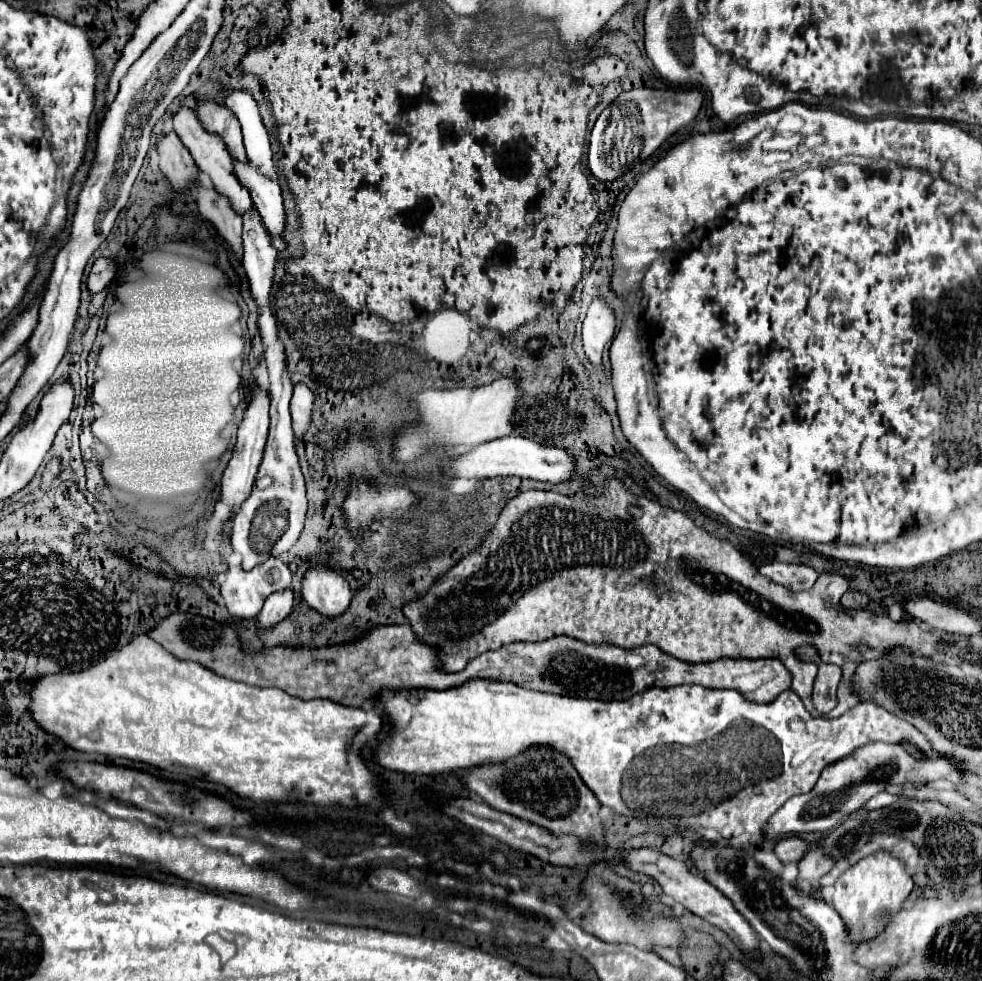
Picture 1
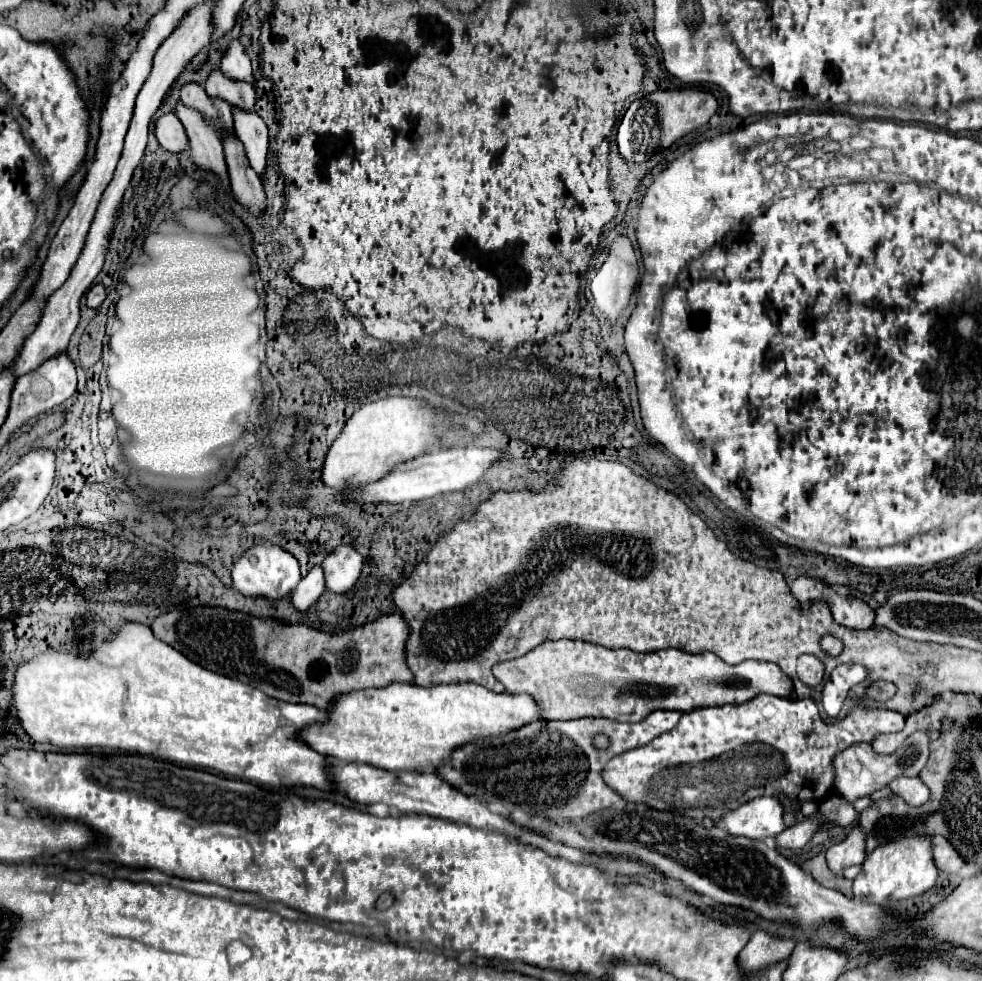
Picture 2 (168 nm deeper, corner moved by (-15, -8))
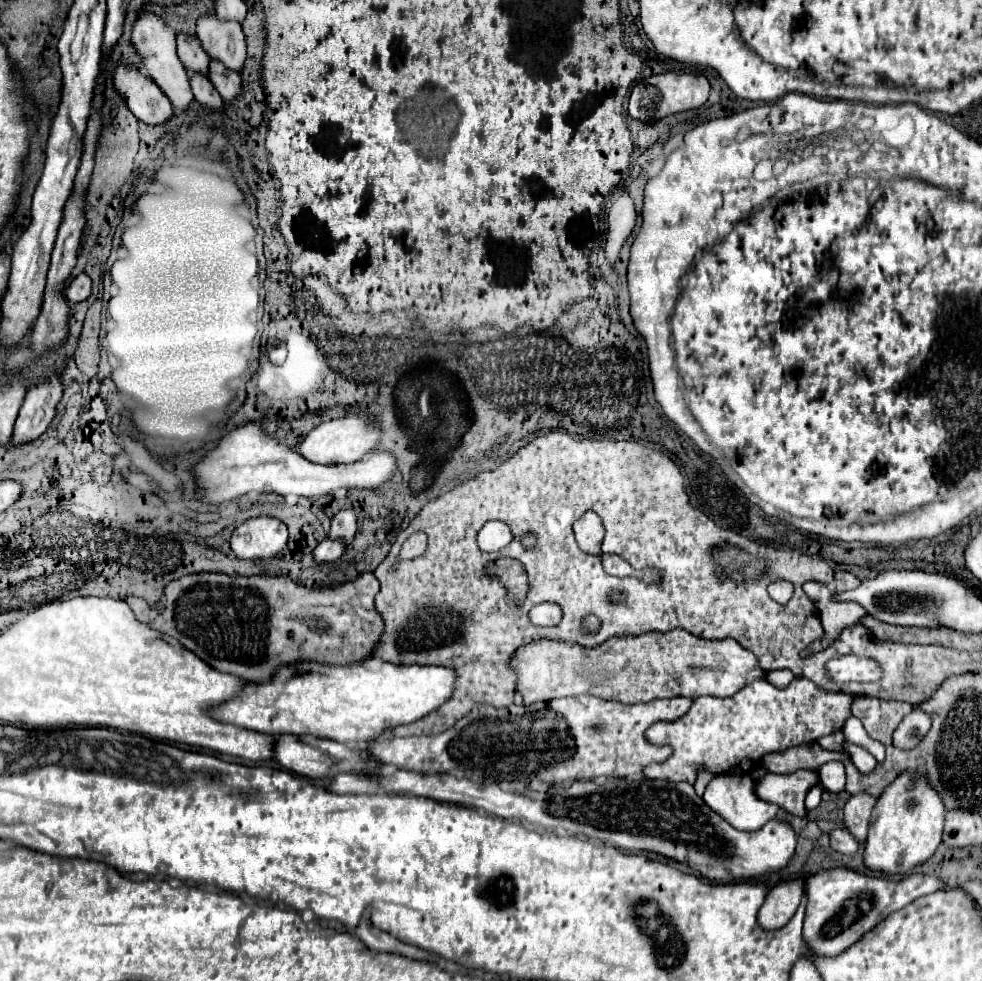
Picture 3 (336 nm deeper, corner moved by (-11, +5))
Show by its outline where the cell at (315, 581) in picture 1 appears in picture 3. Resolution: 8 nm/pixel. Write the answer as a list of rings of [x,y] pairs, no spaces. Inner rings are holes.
[[[344,508],[340,510],[334,518],[332,518],[332,526],[330,526],[330,538],[344,538],[348,544],[354,540],[358,528],[358,518],[356,512],[352,508]]]

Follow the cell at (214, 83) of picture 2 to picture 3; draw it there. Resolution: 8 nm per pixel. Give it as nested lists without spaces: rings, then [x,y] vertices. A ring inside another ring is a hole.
[[[216,12],[204,14],[196,22],[196,36],[200,36],[204,50],[210,56],[224,60],[228,68],[240,70],[246,60],[246,42],[240,22],[222,22]]]

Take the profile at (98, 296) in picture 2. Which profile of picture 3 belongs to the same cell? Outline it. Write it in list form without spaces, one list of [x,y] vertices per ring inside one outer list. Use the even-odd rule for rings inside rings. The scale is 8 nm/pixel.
[[[80,274],[80,276],[72,278],[64,296],[68,302],[82,302],[90,296],[90,288],[92,288],[92,280],[86,274]]]

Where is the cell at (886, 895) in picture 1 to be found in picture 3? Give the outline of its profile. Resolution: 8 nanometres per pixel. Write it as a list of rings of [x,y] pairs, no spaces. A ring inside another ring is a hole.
[[[902,772],[876,800],[866,838],[864,864],[870,870],[884,872],[888,876],[910,874],[918,864],[926,862],[942,842],[944,812],[944,802],[926,776]]]

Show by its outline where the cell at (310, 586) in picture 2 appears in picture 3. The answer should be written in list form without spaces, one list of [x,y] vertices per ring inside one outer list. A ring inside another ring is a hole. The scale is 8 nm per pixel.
[[[326,538],[326,540],[322,540],[316,546],[314,556],[316,556],[318,562],[334,562],[334,560],[338,560],[344,554],[344,550],[346,550],[344,540],[330,540],[330,538]]]

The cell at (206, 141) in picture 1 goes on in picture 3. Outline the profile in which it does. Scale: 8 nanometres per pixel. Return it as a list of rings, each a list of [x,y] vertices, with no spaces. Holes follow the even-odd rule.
[[[178,34],[176,42],[178,42],[178,56],[184,62],[184,66],[188,70],[196,68],[196,72],[204,72],[206,74],[210,56],[204,52],[202,42],[196,36],[190,36],[190,34]]]

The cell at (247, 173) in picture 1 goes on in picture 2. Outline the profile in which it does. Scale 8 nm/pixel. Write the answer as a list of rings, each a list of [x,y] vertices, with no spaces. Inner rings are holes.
[[[232,109],[232,113],[234,113],[234,131],[244,145],[250,167],[258,173],[260,179],[264,179],[264,173],[268,169],[268,145],[270,145],[268,127],[258,117],[256,111]]]

